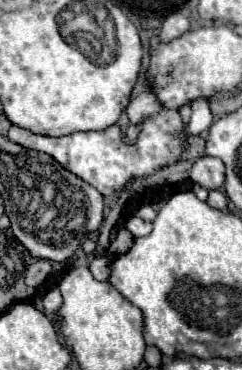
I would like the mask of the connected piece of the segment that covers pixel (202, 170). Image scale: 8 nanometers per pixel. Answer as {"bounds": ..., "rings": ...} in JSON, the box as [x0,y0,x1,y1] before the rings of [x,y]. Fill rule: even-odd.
{"bounds":[190,156,224,190],"rings":[[[202,156],[190,170],[190,180],[206,190],[218,190],[224,184],[224,162],[220,158]]]}

